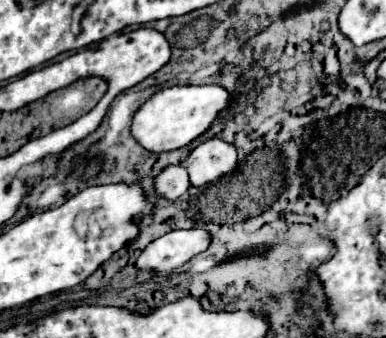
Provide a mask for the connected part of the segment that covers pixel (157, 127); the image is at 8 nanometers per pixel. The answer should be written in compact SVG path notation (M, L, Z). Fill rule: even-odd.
M218 84L212 86L172 86L156 92L134 114L132 136L150 152L168 152L188 146L202 136L212 122L228 108L230 92Z

